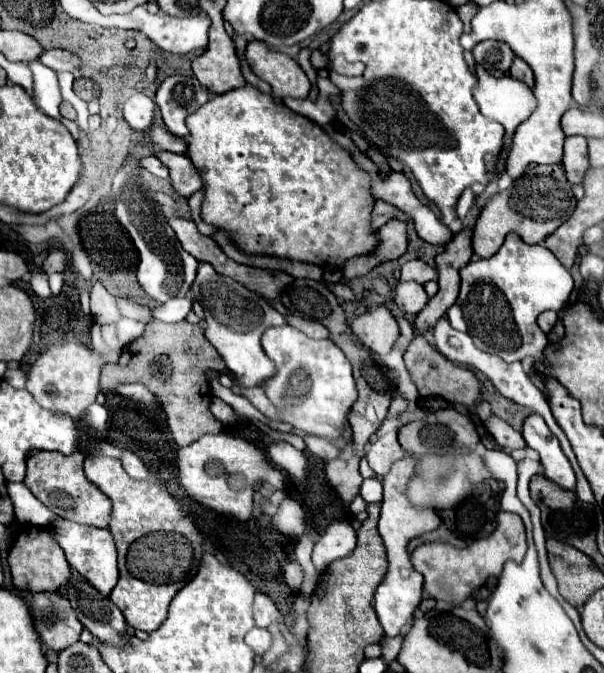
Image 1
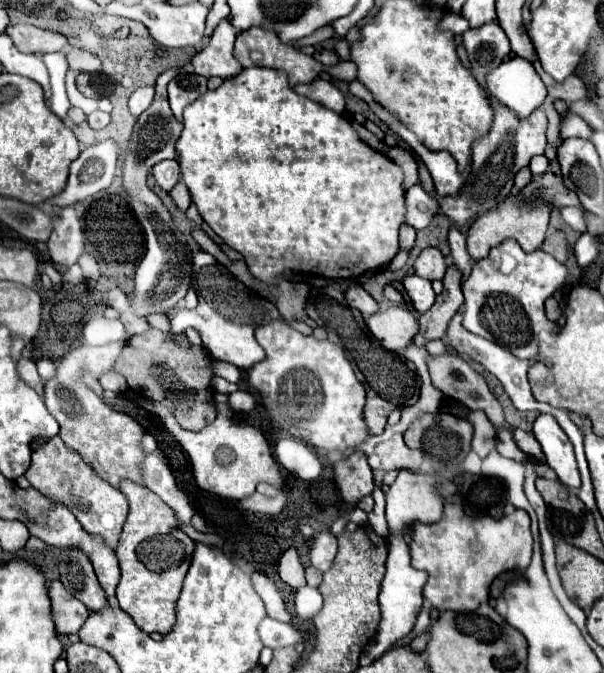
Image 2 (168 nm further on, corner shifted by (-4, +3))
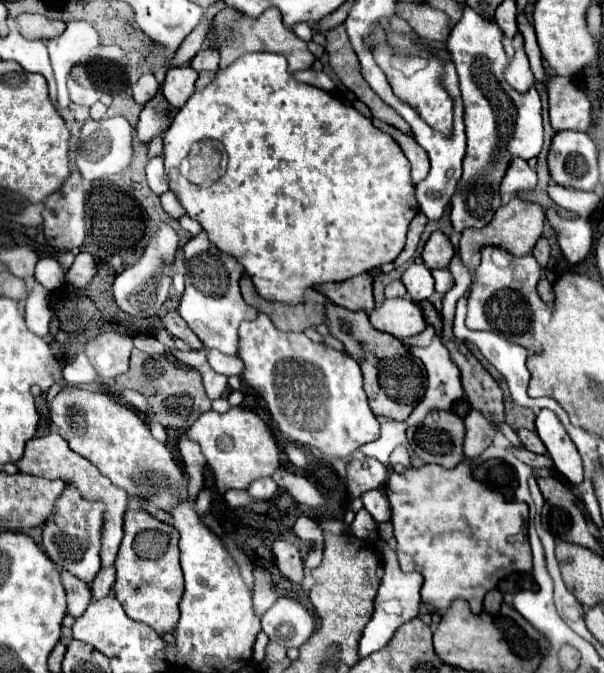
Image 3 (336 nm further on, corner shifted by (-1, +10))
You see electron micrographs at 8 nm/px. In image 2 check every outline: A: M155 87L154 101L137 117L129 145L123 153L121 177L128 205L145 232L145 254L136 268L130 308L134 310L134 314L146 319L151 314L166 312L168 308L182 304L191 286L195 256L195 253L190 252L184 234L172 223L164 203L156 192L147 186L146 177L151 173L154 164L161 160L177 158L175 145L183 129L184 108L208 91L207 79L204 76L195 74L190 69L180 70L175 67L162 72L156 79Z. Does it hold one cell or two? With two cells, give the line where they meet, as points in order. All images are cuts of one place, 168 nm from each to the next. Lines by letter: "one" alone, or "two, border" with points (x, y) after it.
A: two, border (180, 70), (166, 85), (166, 93), (171, 112), (181, 122)

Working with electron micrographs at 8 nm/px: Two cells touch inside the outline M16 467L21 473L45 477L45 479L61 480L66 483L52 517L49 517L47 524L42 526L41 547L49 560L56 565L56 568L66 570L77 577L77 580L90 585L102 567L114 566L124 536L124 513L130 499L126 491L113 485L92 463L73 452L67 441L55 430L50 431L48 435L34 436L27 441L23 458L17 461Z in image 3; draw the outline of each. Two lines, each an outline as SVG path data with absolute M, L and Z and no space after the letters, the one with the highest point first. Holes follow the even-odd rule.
M55 430L50 431L48 435L34 436L27 441L23 458L17 461L16 467L21 473L45 477L45 479L61 480L77 488L84 500L104 504L100 559L102 567L114 566L124 536L124 513L130 499L126 491L113 485L92 463L78 453L73 452L67 441Z
M66 484L52 517L42 526L42 549L60 570L66 570L77 580L90 585L102 569L100 559L104 504L84 500L77 488Z

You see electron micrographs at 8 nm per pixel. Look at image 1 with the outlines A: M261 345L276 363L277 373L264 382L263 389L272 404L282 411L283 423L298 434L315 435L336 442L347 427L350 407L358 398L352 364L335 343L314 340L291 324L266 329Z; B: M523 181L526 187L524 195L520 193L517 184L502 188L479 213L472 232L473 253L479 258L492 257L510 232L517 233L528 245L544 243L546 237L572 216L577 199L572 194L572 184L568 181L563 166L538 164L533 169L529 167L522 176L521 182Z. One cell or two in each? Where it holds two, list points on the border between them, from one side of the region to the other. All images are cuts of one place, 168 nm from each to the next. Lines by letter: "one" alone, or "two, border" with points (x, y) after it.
A: one
B: one

